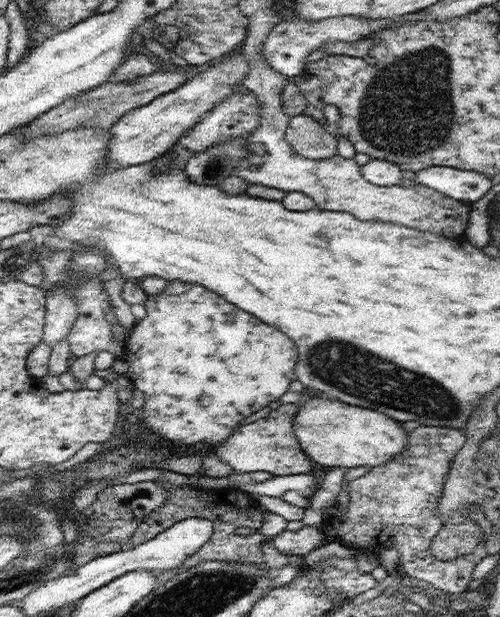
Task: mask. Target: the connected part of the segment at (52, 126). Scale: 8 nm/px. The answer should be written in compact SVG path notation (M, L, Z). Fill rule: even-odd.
M214 63L206 64L205 66L191 67L188 76L184 75L184 73L180 73L180 70L167 70L151 73L150 75L142 75L136 77L136 79L131 82L105 82L96 88L86 91L85 94L80 97L68 99L62 104L51 108L48 112L40 114L28 125L25 125L25 130L23 130L22 135L31 139L38 135L51 135L78 127L95 127L108 130L127 112L152 102L155 98L158 98L158 96L174 90L184 81L199 75L202 71L210 67L214 67Z

